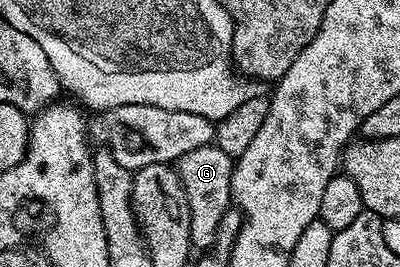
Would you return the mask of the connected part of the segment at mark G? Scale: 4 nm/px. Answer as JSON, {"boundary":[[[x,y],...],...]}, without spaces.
{"boundary":[[[215,143],[198,147],[198,151],[190,151],[175,162],[175,171],[182,179],[182,187],[190,203],[190,239],[193,250],[203,251],[212,246],[218,235],[218,223],[222,223],[222,215],[226,215],[232,205],[230,179],[233,164],[233,157],[226,155],[226,151],[222,151]]]}

